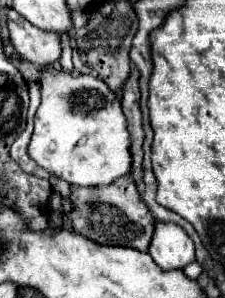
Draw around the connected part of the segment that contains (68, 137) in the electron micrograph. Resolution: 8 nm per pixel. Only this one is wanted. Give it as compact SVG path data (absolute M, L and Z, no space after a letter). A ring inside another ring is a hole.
M46 67L40 71L42 103L36 111L30 157L70 185L110 185L130 173L130 133L116 93L94 75L70 75Z

